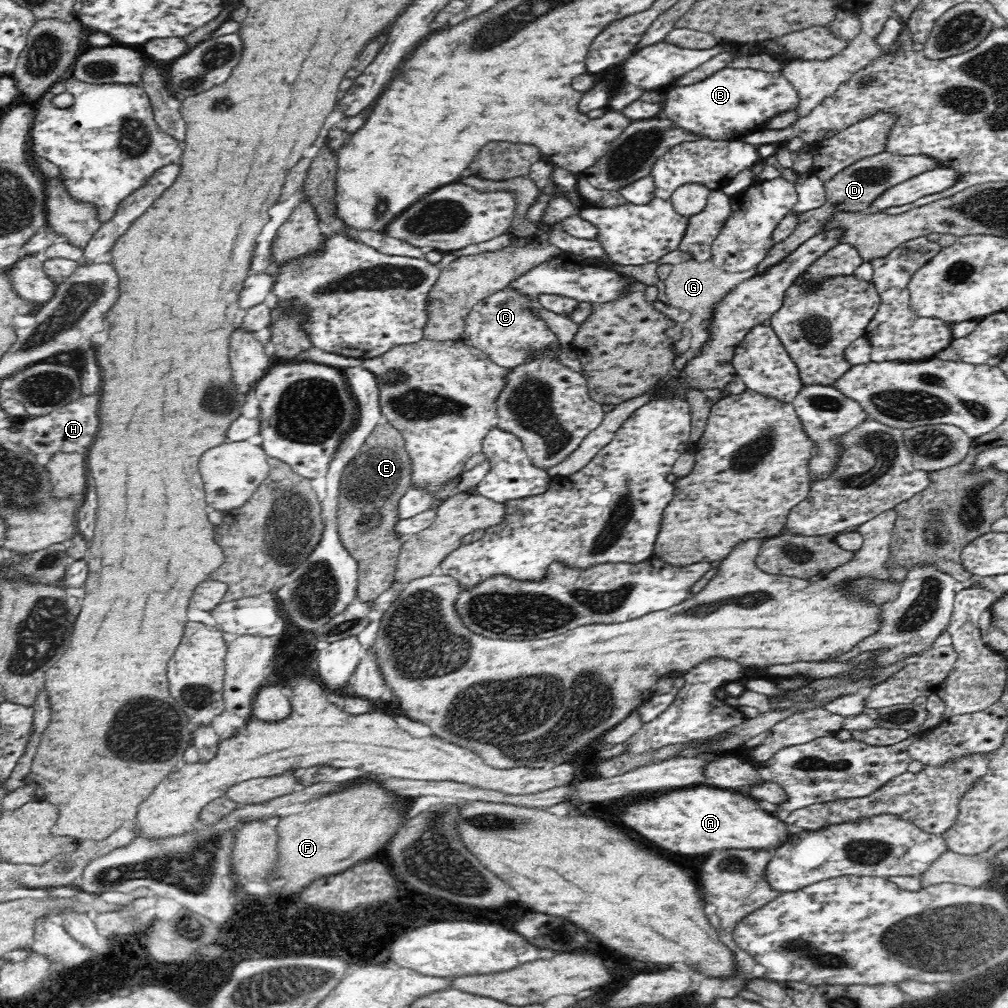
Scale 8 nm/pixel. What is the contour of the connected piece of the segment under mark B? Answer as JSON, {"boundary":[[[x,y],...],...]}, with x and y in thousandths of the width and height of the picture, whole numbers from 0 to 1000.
{"boundary":[[[717,67],[698,79],[678,86],[665,87],[656,99],[655,115],[665,119],[671,126],[683,130],[694,137],[711,140],[728,140],[740,130],[756,130],[759,123],[770,114],[783,109],[790,109],[793,104],[793,93],[786,82],[775,72],[760,71],[757,67]]]}

